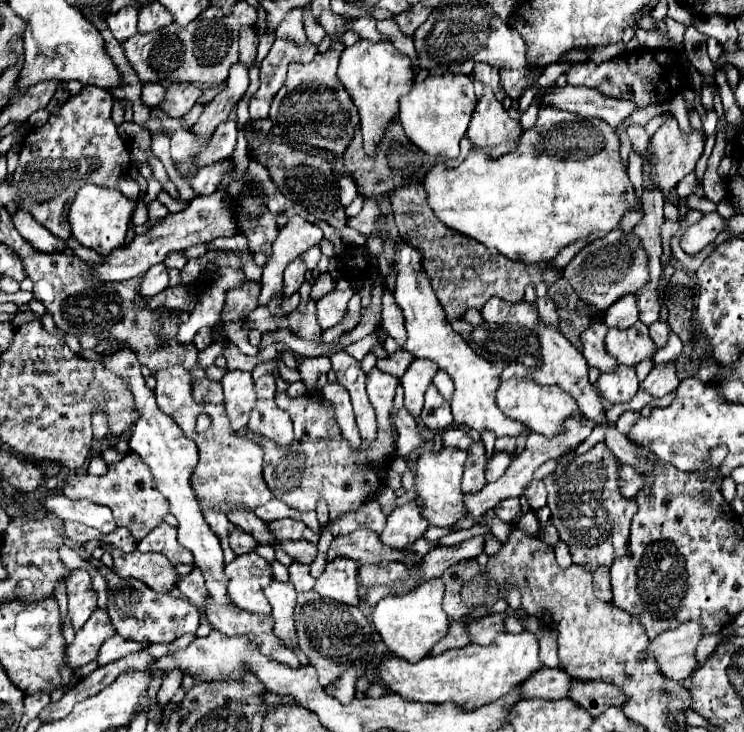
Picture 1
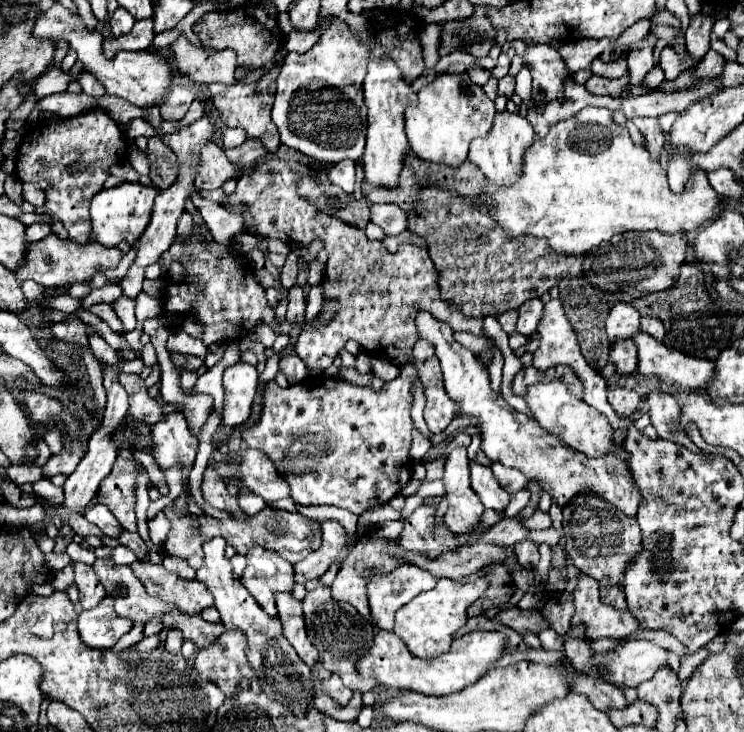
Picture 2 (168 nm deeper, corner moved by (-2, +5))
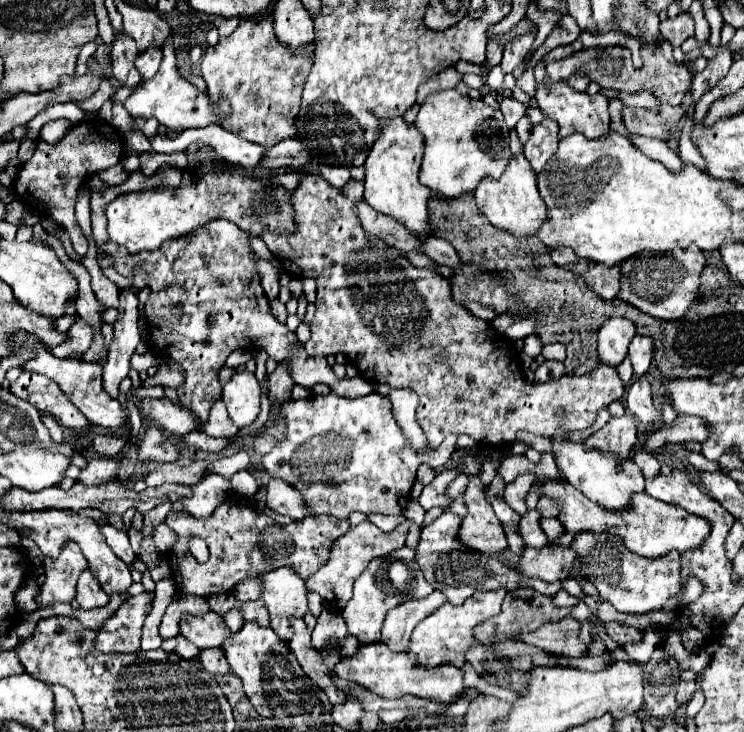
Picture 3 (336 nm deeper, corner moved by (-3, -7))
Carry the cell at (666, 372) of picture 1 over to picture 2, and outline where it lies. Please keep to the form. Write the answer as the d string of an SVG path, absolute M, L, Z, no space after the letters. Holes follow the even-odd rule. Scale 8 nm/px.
M658 390L650 392L648 410L650 410L650 422L656 428L658 438L670 440L678 446L690 448L690 452L698 452L700 456L706 456L700 448L696 448L696 444L692 444L692 440L688 436L684 436L684 432L670 432L670 420L676 420L678 412L680 412L680 404L674 396L662 394Z

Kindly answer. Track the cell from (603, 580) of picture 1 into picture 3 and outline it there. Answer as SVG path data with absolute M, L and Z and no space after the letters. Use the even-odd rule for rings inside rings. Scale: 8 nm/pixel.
M605 622L603 624L607 636L617 642L617 644L627 644L627 642L639 642L641 640L641 632L633 626L627 626L623 622Z

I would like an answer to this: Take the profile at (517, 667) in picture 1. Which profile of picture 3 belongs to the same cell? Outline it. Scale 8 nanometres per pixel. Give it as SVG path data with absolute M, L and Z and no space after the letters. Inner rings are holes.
M373 642L373 644L363 644L353 658L343 658L335 666L335 674L343 680L355 682L373 694L385 696L385 698L401 698L407 694L419 696L423 700L433 700L433 702L453 702L461 696L465 690L463 686L463 668L457 668L453 664L441 664L429 670L423 670L415 664L415 658L409 652L393 652L389 650L383 642Z

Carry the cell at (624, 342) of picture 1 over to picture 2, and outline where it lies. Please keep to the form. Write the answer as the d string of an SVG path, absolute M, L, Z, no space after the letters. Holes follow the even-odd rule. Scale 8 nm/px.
M636 332L632 336L632 340L638 344L638 370L644 376L656 376L660 382L678 386L678 392L700 392L706 390L706 384L710 384L710 376L714 376L714 362L706 360L706 358L694 358L694 356L686 356L678 350L668 350L668 346L664 346L662 342L654 340L652 336L644 334L644 332Z

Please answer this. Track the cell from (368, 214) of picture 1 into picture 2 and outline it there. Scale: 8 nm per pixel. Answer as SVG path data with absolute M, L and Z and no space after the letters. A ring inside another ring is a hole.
M374 204L372 206L372 222L378 224L388 236L396 236L408 228L408 216L398 206L390 204Z

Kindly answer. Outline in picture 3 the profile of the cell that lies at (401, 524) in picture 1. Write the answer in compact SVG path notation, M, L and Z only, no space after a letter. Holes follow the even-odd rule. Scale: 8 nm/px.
M443 512L437 520L433 520L429 526L423 526L421 530L421 540L417 546L417 556L415 562L419 564L419 568L423 570L427 582L435 588L441 590L443 594L447 594L449 602L453 604L461 604L463 600L467 600L475 590L513 590L521 584L535 588L537 592L541 592L543 596L553 596L559 590L559 584L547 584L543 580L535 580L535 578L525 578L519 576L511 566L499 562L495 556L489 554L481 554L481 552L473 552L471 548L463 548L463 544L459 544L455 540L455 532L459 528L459 516L455 516L453 512Z

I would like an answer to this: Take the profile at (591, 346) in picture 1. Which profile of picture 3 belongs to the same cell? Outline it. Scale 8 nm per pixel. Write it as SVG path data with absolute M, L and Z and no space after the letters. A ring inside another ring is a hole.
M645 376L637 378L631 384L631 392L627 392L627 410L641 422L651 422L651 424L659 424L661 422L661 414L659 410L653 406L651 400L651 388Z

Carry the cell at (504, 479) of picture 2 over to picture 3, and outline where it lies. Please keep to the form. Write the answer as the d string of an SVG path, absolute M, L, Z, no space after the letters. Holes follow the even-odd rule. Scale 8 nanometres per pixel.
M521 474L513 482L505 484L505 500L521 516L527 512L525 496L527 496L527 492L531 488L531 480L535 480L535 474Z

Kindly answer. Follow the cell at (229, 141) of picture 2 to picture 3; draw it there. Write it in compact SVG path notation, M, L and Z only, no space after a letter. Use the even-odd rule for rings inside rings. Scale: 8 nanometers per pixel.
M209 125L203 129L188 129L179 136L163 139L157 131L156 141L155 138L152 141L152 148L157 153L169 154L186 150L192 142L211 146L225 162L241 168L255 168L265 152L265 148L261 148L259 144L247 142L218 125Z

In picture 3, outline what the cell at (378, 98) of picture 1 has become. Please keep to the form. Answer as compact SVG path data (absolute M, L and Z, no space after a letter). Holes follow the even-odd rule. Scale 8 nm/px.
M379 118L379 138L369 150L365 160L365 202L377 212L393 216L405 224L413 234L429 234L427 226L427 200L435 196L417 178L423 158L423 134L415 124L407 124L405 118Z

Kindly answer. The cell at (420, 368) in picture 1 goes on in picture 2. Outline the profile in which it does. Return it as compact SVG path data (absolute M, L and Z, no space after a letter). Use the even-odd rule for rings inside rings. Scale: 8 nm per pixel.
M406 364L402 374L386 382L382 390L326 376L308 376L308 382L288 388L270 382L264 392L262 418L254 428L242 432L242 440L274 462L290 484L294 502L338 506L360 516L372 508L372 502L386 504L410 482L412 378L416 378L416 368Z

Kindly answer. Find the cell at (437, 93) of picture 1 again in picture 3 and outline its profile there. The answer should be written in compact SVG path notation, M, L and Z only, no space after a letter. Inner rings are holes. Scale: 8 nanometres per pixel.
M443 90L427 96L421 104L415 124L419 124L419 130L425 138L425 154L419 180L423 186L437 194L459 196L473 190L487 174L499 178L507 166L507 160L511 158L509 134L505 134L509 128L503 122L501 112L493 110L483 100L461 96L457 90Z

